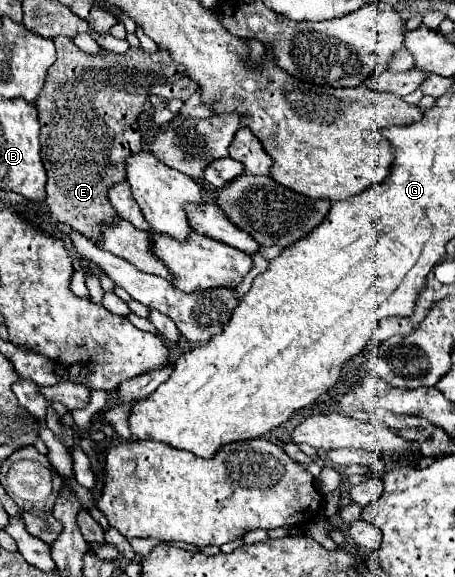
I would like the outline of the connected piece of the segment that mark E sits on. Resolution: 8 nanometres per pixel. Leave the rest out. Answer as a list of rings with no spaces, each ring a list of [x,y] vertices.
[[[57,36],[57,60],[49,68],[45,86],[35,102],[39,110],[41,124],[41,158],[47,170],[47,208],[63,224],[71,226],[75,232],[85,234],[93,242],[101,242],[101,228],[119,222],[115,208],[107,200],[107,184],[125,180],[125,160],[131,154],[141,152],[141,132],[137,118],[143,112],[143,104],[149,94],[161,92],[161,86],[167,86],[167,98],[181,98],[183,102],[197,92],[197,84],[189,80],[179,64],[175,64],[167,52],[159,50],[149,56],[141,48],[129,50],[125,54],[103,52],[99,56],[89,56],[81,52],[69,36]]]

